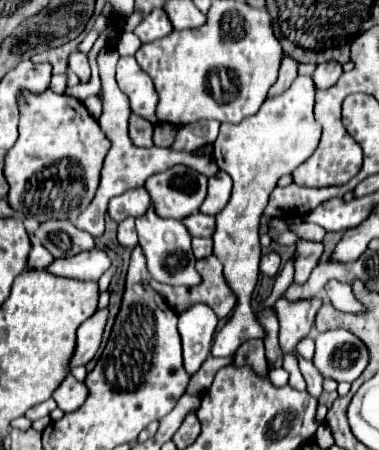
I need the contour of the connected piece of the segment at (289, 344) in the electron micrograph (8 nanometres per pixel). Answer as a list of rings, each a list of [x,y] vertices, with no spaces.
[[[318,298],[300,302],[276,302],[276,314],[280,320],[280,348],[294,352],[296,344],[312,334],[314,316],[322,302]]]

